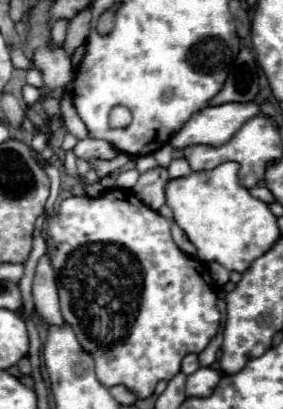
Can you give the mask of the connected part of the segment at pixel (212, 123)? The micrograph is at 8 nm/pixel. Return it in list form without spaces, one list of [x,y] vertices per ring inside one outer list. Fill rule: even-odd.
[[[218,105],[194,113],[180,131],[170,137],[170,145],[184,149],[188,145],[222,145],[240,129],[244,121],[258,115],[258,105]]]

